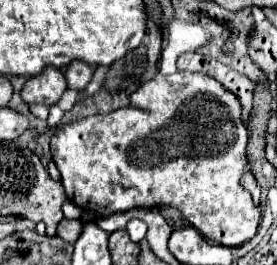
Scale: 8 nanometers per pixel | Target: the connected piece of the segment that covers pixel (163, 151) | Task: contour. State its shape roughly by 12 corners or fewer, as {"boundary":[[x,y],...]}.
{"boundary":[[207,74],[61,126],[51,156],[91,216],[173,206],[235,248],[261,220],[249,136]]}

